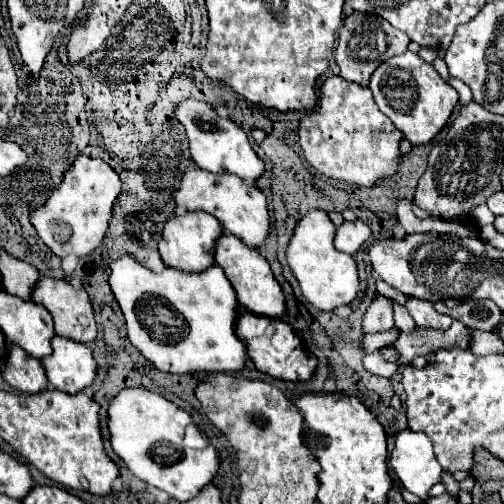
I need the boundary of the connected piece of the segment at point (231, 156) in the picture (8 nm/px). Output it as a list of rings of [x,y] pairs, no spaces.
[[[184,99],[174,109],[172,117],[184,125],[190,155],[200,169],[206,169],[210,173],[236,173],[248,183],[254,183],[264,173],[264,163],[254,153],[248,135],[232,119],[220,117],[208,103],[202,103],[198,99]]]

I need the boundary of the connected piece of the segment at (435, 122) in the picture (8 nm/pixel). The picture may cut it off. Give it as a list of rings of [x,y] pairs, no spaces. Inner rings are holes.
[[[402,53],[378,65],[368,85],[374,93],[378,109],[402,131],[412,145],[428,143],[450,119],[458,103],[458,93],[452,89],[430,63],[424,63],[416,53]]]

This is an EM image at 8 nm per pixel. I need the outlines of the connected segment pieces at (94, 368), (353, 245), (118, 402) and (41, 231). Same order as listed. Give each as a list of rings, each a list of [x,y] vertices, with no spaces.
[[[54,335],[52,353],[48,357],[42,357],[40,363],[52,387],[66,393],[78,393],[84,387],[92,385],[98,373],[98,365],[92,357],[90,347],[60,335]]]
[[[344,221],[338,231],[336,231],[336,239],[334,239],[334,247],[342,253],[348,253],[348,255],[354,255],[364,241],[370,239],[370,227],[362,221]]]
[[[144,387],[122,389],[108,407],[108,431],[114,453],[142,481],[166,491],[178,501],[188,501],[218,473],[218,455],[212,445],[188,449],[182,443],[186,425],[192,417],[172,401]]]
[[[80,153],[72,167],[64,173],[62,183],[54,189],[52,197],[48,197],[48,201],[30,215],[42,243],[58,257],[66,257],[68,253],[84,257],[94,251],[106,235],[112,203],[120,195],[120,185],[120,177],[108,163]]]

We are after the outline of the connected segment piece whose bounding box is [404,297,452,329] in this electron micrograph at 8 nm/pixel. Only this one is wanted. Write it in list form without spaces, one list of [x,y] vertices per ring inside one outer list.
[[[410,297],[404,305],[408,309],[408,313],[412,315],[412,319],[420,325],[420,327],[432,327],[432,329],[448,329],[448,325],[452,323],[452,317],[442,315],[434,309],[432,301],[424,301],[418,297]]]

